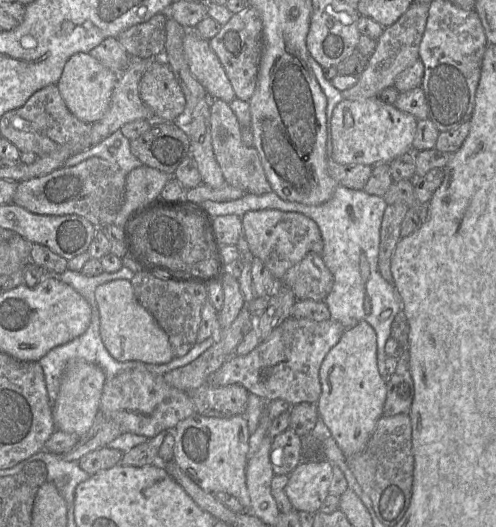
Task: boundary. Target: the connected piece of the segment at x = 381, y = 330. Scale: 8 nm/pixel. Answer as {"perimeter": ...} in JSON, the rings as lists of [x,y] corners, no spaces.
{"perimeter":[[[337,186],[330,200],[320,205],[306,205],[281,199],[276,193],[263,195],[246,193],[243,197],[227,201],[194,201],[210,221],[217,216],[234,214],[242,217],[248,211],[264,209],[298,212],[312,219],[318,226],[323,240],[321,257],[333,275],[334,283],[324,302],[330,312],[330,319],[349,329],[360,321],[372,326],[377,336],[377,367],[379,374],[387,381],[385,344],[391,337],[391,324],[402,309],[401,300],[393,286],[380,274],[378,255],[380,229],[387,207],[383,197],[370,195],[364,190]]]}

